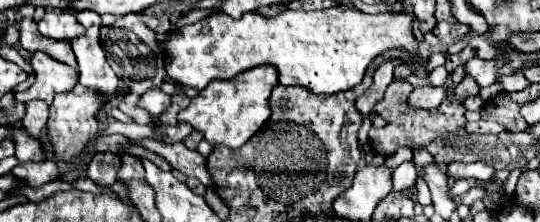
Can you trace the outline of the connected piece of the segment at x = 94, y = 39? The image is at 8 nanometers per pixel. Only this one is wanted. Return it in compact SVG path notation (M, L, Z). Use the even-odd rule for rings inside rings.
M90 18L90 22L82 24L86 26L86 36L74 38L74 42L70 42L78 60L78 82L108 94L120 86L120 78L114 74L106 62L104 50L100 48L100 22Z

